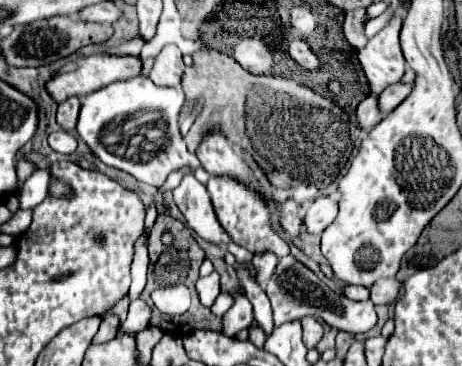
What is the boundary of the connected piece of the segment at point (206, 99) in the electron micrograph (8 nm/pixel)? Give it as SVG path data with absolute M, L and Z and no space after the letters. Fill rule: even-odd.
M211 48L195 52L193 60L195 64L185 70L181 84L187 96L187 110L199 102L203 110L185 136L187 148L199 144L199 132L207 124L219 122L231 144L249 150L277 188L289 190L299 184L327 188L333 178L341 176L353 152L353 142L349 114L335 102L287 78L255 76L235 58Z

